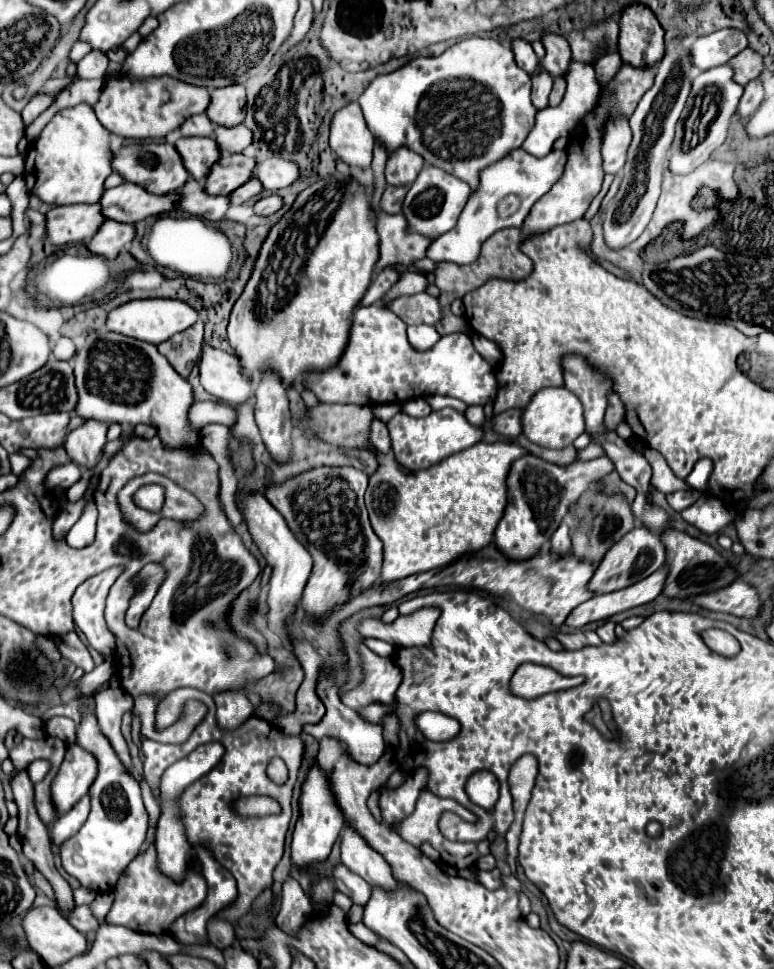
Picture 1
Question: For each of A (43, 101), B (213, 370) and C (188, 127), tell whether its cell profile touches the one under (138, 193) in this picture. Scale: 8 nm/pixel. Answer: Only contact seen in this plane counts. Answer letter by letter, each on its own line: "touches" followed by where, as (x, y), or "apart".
A: apart
B: apart
C: apart

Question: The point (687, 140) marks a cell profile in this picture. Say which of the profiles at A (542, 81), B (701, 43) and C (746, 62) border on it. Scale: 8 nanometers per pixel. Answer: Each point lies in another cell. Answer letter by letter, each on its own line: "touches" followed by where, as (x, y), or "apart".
A: apart
B: touches (711, 68)
C: touches (732, 76)

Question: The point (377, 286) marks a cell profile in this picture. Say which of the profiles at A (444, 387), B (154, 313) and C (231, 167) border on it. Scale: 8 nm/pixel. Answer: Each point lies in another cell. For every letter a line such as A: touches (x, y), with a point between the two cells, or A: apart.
A: touches (369, 304)
B: apart
C: apart

